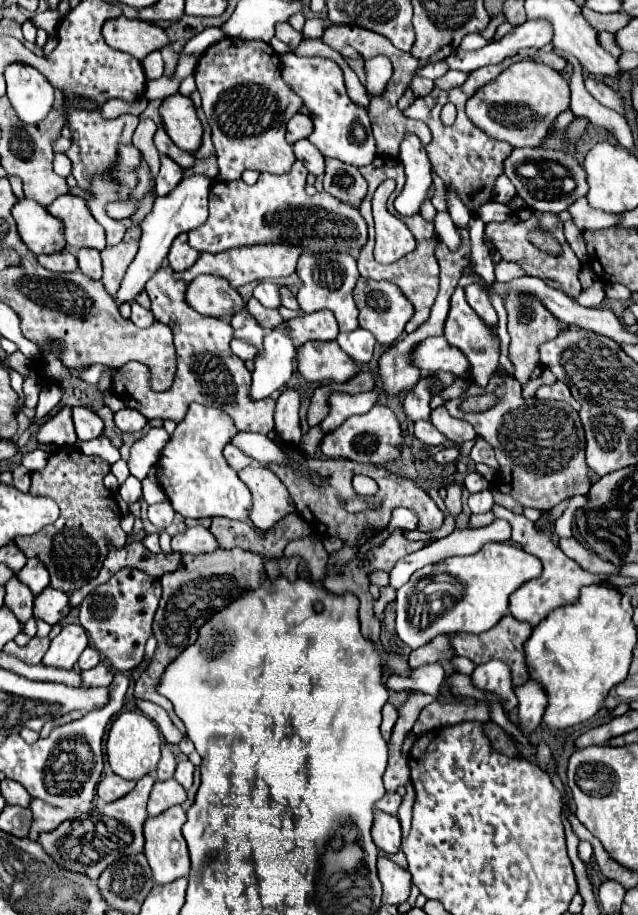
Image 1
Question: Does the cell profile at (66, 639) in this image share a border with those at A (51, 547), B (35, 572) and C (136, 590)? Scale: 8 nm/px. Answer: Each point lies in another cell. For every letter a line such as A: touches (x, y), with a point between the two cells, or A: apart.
A: apart
B: apart
C: touches (86, 633)

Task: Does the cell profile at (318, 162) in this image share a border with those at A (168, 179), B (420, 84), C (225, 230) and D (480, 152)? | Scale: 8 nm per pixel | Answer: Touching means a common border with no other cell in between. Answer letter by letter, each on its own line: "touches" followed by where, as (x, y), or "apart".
A: apart
B: apart
C: touches (302, 165)
D: apart

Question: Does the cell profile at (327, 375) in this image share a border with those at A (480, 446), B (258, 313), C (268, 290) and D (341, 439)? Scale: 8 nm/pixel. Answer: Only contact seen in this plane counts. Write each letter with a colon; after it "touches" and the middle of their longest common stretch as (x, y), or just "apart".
A: apart
B: apart
C: apart
D: apart

